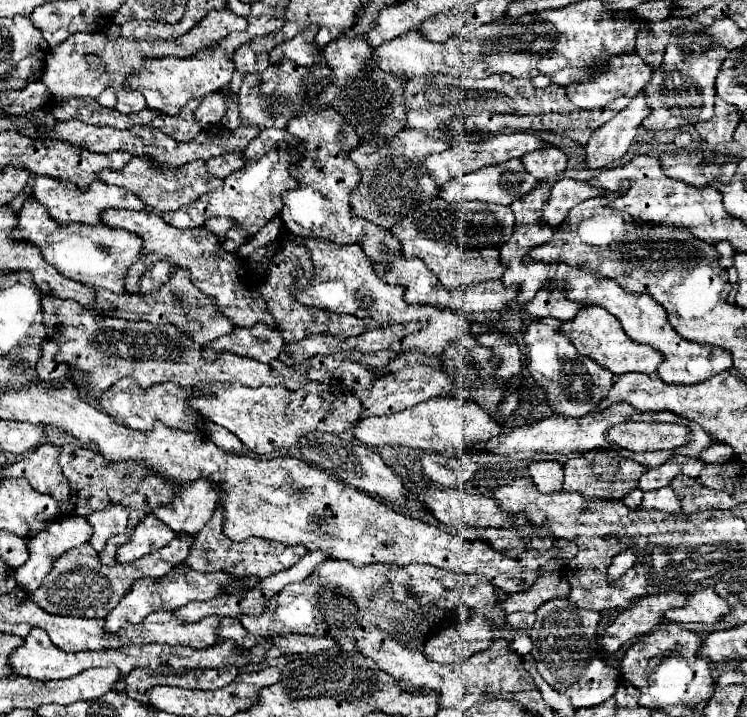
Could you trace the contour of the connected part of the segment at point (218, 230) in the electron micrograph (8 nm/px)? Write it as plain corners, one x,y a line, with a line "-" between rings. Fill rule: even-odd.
211,218
209,222
205,222
205,228
209,228
213,234
217,234
219,240
225,238
225,234
227,234
227,230
229,230
231,226
233,226
233,224
231,224
229,218

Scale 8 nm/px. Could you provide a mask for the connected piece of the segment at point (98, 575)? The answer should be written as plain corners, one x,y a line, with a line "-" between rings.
179,532
161,550
156,550
130,564
116,564
113,568
103,566
97,558
95,548
89,542
85,542
73,550
63,552
53,562
53,568
45,576
43,584
35,592
31,592
31,600
51,614
63,614
63,616
67,614
67,616
81,616
81,618
105,618
117,606
117,602
129,592
131,584
137,580
135,578
165,576
173,566
181,564
187,558
193,540
195,540
195,536

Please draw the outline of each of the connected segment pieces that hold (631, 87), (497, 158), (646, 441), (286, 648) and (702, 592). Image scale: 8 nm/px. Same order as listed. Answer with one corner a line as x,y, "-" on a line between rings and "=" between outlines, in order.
623,54
623,56
613,56
609,60
609,72
607,76
601,76
593,82
580,82
571,84
567,88
567,96
569,100
579,106
579,108
601,108
605,104
609,104
611,100
619,98
619,96
635,96
639,90
645,88
645,84
651,80
653,70
637,56
637,54
=
513,132
513,134
495,134
493,138
489,140
483,140
483,142
457,142
453,144
449,150
441,152
441,154
431,154
427,156
425,160
425,166
429,170
429,174
437,180
439,186
443,186
449,178
453,176
461,176
461,174
469,174
469,172
475,172
479,168
485,168
485,166
493,166
493,164
501,164
505,160
511,160
511,158
521,158
523,154
527,152
535,152
535,150
541,150
545,148
547,142
533,136
531,132
=
617,424
607,436
615,446
635,452
671,450
689,440
689,428
683,424
=
285,634
273,638
267,658
279,658
287,654
317,654
319,650
333,650
333,638
317,638
317,636
303,636
303,634
=
697,586
693,592
687,594
687,604
681,608
671,608
665,612
665,620
671,622
703,622
713,624
723,614
729,612
729,604
715,594
711,586

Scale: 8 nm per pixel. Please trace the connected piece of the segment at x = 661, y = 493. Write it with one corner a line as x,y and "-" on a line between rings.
665,486
661,490
645,492
641,508
647,508
647,510
657,508
657,510
663,510
663,512
681,512
679,498
675,496
675,492
669,486

